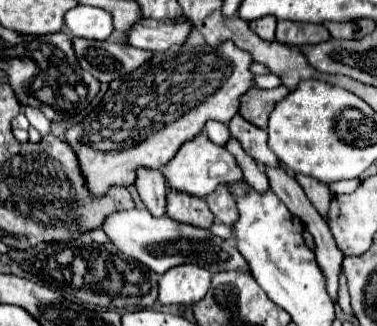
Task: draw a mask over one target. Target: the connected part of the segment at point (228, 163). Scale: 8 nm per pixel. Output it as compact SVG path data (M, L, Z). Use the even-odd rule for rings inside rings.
M205 133L187 141L177 151L177 155L161 169L161 173L163 173L165 185L169 189L175 189L175 191L181 191L181 193L187 193L187 195L193 195L193 197L201 197L201 199L207 197L211 191L215 191L215 187L219 183L243 181L243 173L241 173L241 169L235 161L235 157L227 149L211 143Z

